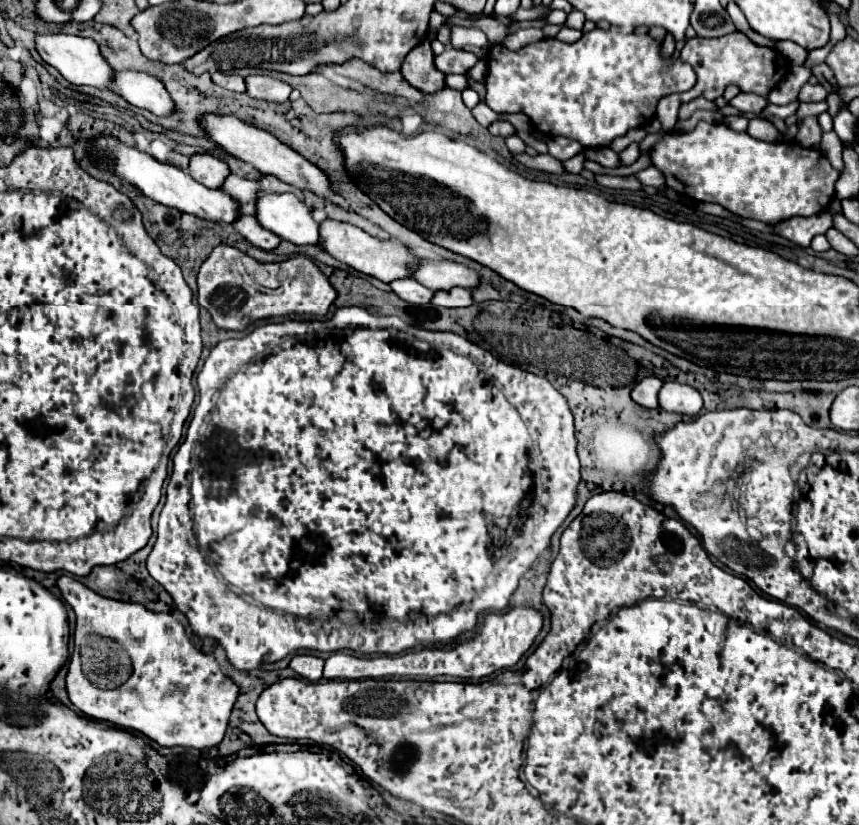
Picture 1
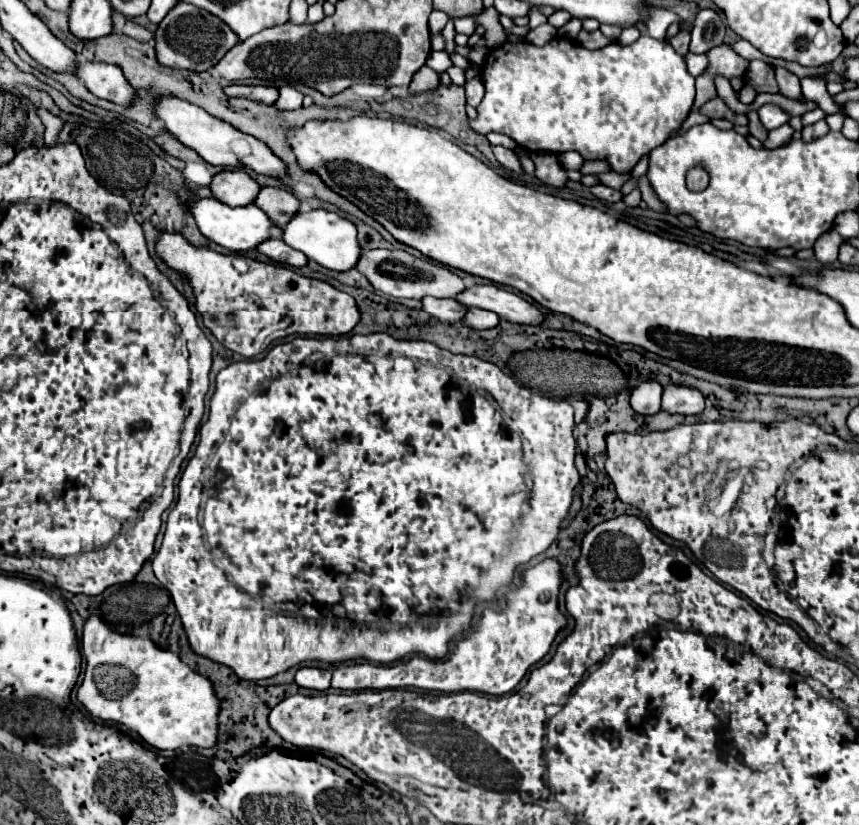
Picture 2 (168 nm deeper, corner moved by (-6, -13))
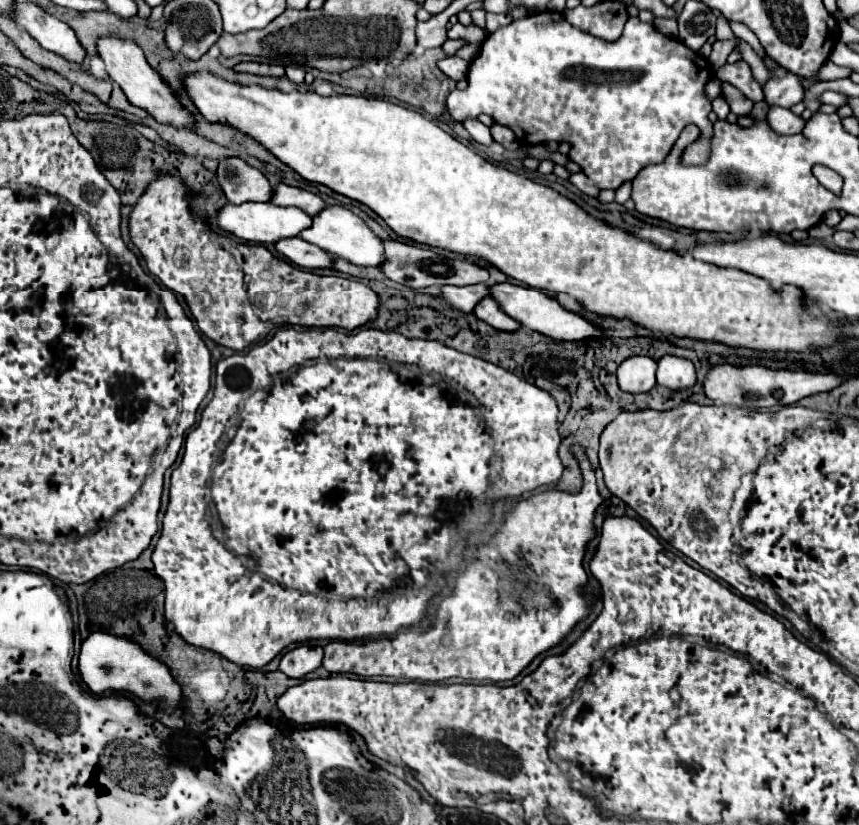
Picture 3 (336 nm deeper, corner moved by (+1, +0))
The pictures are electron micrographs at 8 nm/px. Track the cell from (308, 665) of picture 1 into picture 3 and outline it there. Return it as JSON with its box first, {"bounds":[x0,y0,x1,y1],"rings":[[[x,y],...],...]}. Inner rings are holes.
{"bounds":[279,645,323,679],"rings":[[[299,645],[299,647],[295,647],[283,655],[279,669],[289,677],[301,679],[307,673],[321,667],[321,659],[323,659],[323,649],[319,645],[313,645],[313,647],[311,645]]]}

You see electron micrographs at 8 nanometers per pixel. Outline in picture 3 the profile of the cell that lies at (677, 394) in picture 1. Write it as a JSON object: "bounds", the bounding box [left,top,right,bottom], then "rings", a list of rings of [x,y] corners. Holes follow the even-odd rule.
{"bounds":[657,355,697,391],"rings":[[[665,355],[665,357],[659,359],[657,383],[667,387],[667,389],[673,389],[673,391],[687,389],[687,387],[697,383],[695,367],[693,367],[693,363],[689,359]]]}

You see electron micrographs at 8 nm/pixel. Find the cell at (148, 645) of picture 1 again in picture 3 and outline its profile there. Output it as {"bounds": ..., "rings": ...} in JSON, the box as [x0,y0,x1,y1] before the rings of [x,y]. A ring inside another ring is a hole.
{"bounds":[79,633,181,705],"rings":[[[91,633],[81,647],[79,671],[89,689],[97,695],[105,691],[129,691],[145,701],[157,701],[163,705],[181,705],[181,687],[169,673],[167,665],[147,655],[135,641],[127,637],[113,637],[109,633]]]}

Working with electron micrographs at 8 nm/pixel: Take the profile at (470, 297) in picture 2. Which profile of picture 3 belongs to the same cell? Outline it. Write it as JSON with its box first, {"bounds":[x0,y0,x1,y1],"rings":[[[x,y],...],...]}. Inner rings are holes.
{"bounds":[491,283,603,341],"rings":[[[501,283],[501,285],[491,287],[491,297],[497,299],[501,309],[509,317],[519,321],[525,329],[539,331],[539,333],[543,333],[543,335],[547,335],[551,339],[557,339],[557,341],[585,341],[585,339],[599,339],[603,335],[603,329],[599,325],[587,321],[579,313],[563,309],[557,299],[545,295],[539,289],[519,287],[519,285],[511,285],[511,283]]]}

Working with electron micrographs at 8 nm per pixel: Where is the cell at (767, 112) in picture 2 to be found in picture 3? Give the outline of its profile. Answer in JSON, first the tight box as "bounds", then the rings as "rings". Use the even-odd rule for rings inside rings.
{"bounds":[765,73,805,107],"rings":[[[787,73],[785,77],[769,77],[765,83],[765,101],[769,105],[779,105],[779,107],[791,107],[805,97],[805,87],[803,87],[803,77],[795,73]]]}

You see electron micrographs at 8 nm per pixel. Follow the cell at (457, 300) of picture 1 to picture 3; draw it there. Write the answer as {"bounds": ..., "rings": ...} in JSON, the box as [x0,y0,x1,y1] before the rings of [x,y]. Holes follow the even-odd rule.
{"bounds":[473,297,521,333],"rings":[[[485,297],[477,307],[475,307],[475,311],[473,311],[481,321],[485,321],[485,323],[489,323],[493,329],[497,329],[497,331],[509,331],[509,333],[513,333],[513,331],[519,331],[521,329],[521,323],[517,323],[517,321],[513,321],[499,305],[497,305],[497,301],[493,301],[493,297]]]}

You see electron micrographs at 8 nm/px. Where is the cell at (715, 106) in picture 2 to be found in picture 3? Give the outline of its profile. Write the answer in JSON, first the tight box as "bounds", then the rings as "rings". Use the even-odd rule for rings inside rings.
{"bounds":[723,83,755,115],"rings":[[[723,83],[723,95],[725,95],[725,99],[727,99],[727,103],[735,115],[749,115],[753,105],[755,105],[749,97],[745,97],[739,89],[735,89],[729,83]]]}

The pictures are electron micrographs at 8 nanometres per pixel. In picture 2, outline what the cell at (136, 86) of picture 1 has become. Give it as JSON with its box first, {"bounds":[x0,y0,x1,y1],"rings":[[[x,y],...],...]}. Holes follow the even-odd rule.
{"bounds":[76,62,138,108],"rings":[[[82,62],[76,68],[76,76],[86,82],[86,88],[104,100],[110,100],[118,106],[130,108],[134,106],[138,92],[134,86],[128,86],[128,80],[124,78],[122,70],[112,64],[92,64],[92,62]]]}

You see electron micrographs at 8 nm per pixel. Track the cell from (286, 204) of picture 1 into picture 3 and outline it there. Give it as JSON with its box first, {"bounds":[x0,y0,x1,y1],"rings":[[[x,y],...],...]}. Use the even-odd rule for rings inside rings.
{"bounds":[301,207,385,267],"rings":[[[325,207],[317,217],[313,217],[313,225],[301,233],[301,239],[361,267],[379,267],[385,263],[383,241],[365,225],[361,217],[345,207]]]}

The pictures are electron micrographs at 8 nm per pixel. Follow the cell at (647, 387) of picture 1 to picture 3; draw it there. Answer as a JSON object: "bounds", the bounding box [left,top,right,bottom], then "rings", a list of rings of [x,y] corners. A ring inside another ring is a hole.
{"bounds":[617,357,657,393],"rings":[[[629,357],[617,369],[619,387],[627,393],[645,393],[655,387],[657,363],[651,357]]]}

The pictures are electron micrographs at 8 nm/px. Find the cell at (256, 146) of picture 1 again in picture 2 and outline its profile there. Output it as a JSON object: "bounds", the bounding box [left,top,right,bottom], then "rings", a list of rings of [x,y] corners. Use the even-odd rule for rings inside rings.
{"bounds":[156,98,288,178],"rings":[[[160,98],[156,116],[164,122],[166,130],[176,140],[180,140],[184,146],[196,150],[206,162],[210,162],[214,166],[226,166],[226,168],[242,166],[242,168],[254,170],[256,174],[274,176],[274,178],[284,176],[288,172],[286,170],[288,166],[284,166],[284,162],[280,158],[276,158],[276,154],[272,154],[272,150],[264,142],[260,142],[258,138],[252,138],[250,134],[236,130],[234,126],[228,126],[228,122],[224,122],[220,118],[212,118],[212,114],[208,114],[200,106],[194,106],[180,98]]]}

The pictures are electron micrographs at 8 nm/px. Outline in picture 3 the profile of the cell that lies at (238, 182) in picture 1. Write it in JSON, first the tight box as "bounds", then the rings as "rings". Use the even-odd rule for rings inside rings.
{"bounds":[271,183,325,217],"rings":[[[285,183],[275,185],[275,195],[271,199],[273,205],[291,205],[291,207],[299,207],[303,209],[307,215],[315,217],[321,209],[325,209],[325,203],[321,201],[321,197],[305,191],[305,189],[297,189],[297,187],[289,187]]]}

